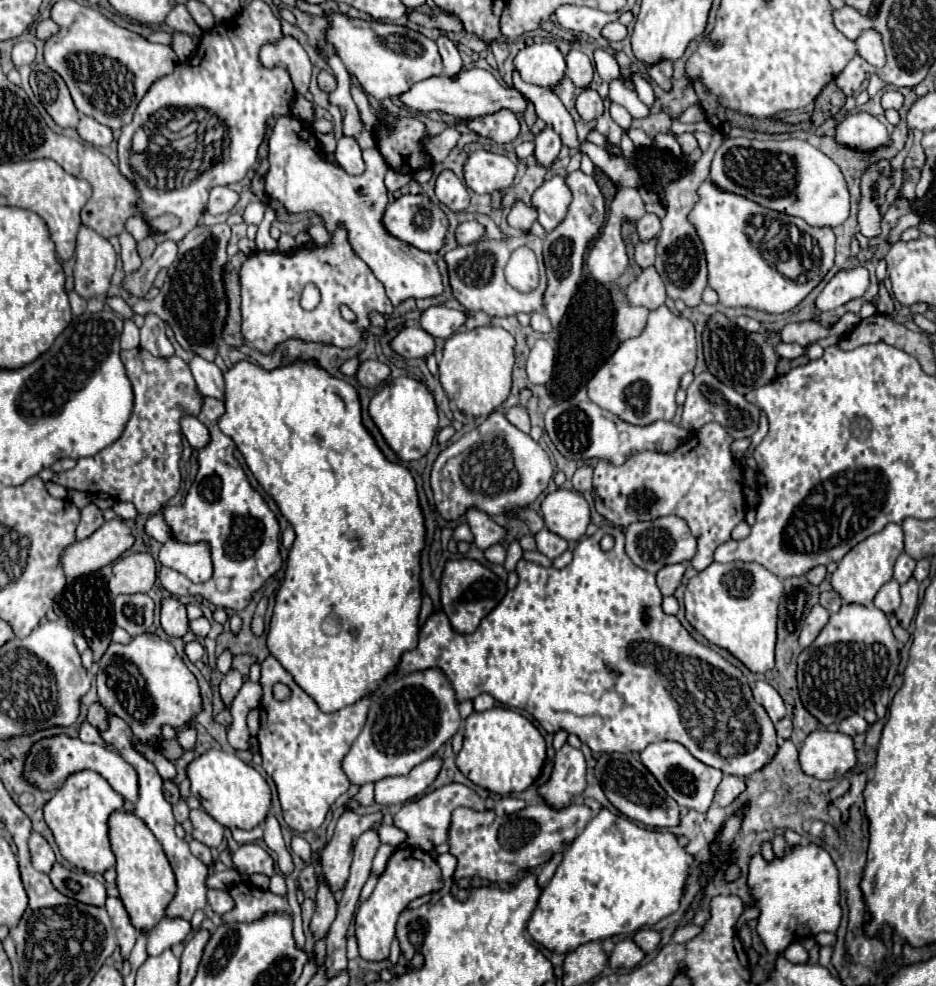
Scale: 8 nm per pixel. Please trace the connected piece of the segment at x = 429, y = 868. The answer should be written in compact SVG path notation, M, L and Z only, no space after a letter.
M412 846L398 848L388 864L386 870L380 874L378 884L372 892L372 896L360 904L358 914L354 918L354 928L356 928L356 940L360 948L360 956L366 962L382 962L390 954L390 944L394 940L394 926L400 916L400 912L416 898L432 892L440 892L444 886L444 878L440 874L438 862L430 856L430 852L416 850Z

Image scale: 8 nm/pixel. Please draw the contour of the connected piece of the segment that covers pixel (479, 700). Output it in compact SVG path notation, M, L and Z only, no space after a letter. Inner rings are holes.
M480 694L480 696L474 698L474 710L476 710L476 712L490 710L490 708L494 708L494 702L496 702L496 700L494 700L490 694Z

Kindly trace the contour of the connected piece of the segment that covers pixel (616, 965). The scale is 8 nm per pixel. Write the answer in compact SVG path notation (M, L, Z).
M622 940L614 946L614 950L610 952L608 964L612 970L630 970L634 966L638 966L644 958L644 952L632 942L632 940Z

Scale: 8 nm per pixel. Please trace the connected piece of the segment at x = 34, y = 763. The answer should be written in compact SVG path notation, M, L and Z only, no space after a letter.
M68 736L44 738L42 742L32 746L32 752L30 752L30 756L26 758L26 764L24 764L24 776L32 784L36 784L36 786L40 786L44 790L52 790L52 792L72 772L78 772L78 770L94 770L94 772L98 772L124 800L128 800L132 804L136 802L136 798L138 798L138 774L136 774L136 770L120 754L106 750L104 746L86 744L80 738L68 738Z

